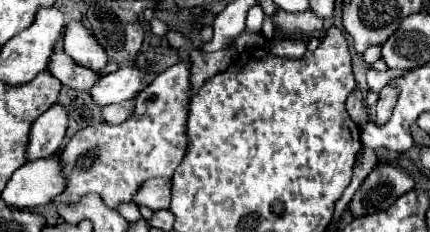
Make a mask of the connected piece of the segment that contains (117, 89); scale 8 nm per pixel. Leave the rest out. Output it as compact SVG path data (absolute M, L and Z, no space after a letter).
M126 66L118 68L116 72L102 76L98 84L90 90L90 96L94 104L100 108L108 104L118 104L122 100L132 100L142 88L144 88L144 72L138 70L136 66Z

